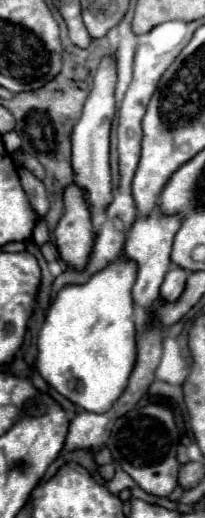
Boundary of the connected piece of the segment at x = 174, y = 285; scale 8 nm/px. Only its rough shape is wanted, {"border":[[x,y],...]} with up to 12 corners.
{"border":[[172,266],[162,282],[160,298],[178,300],[188,272]]}

